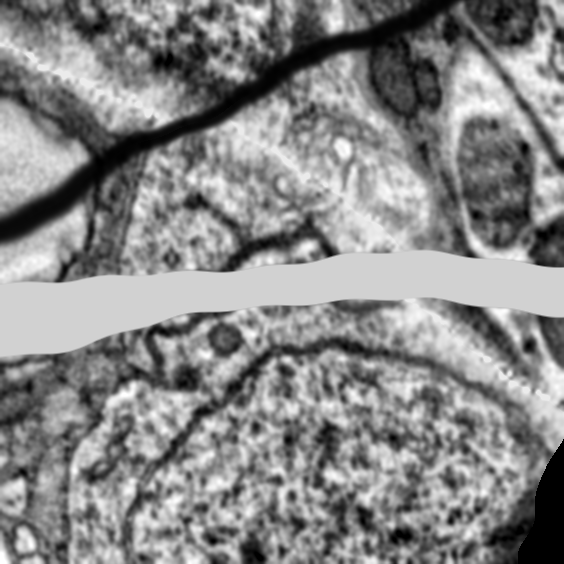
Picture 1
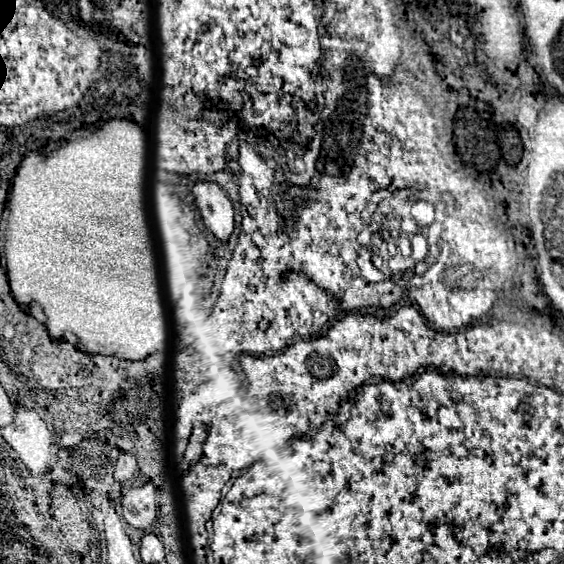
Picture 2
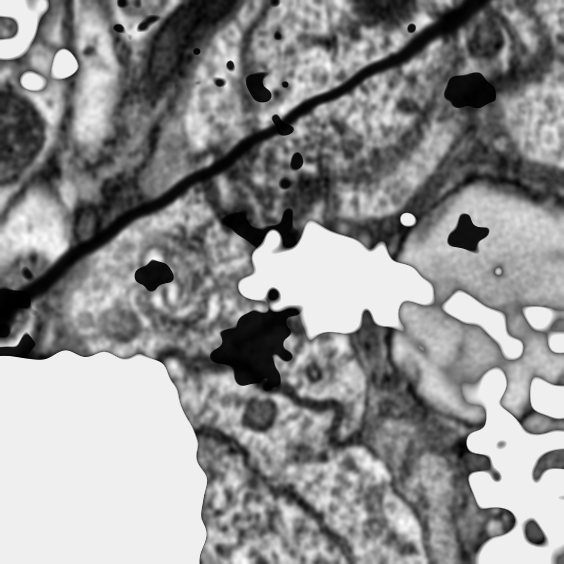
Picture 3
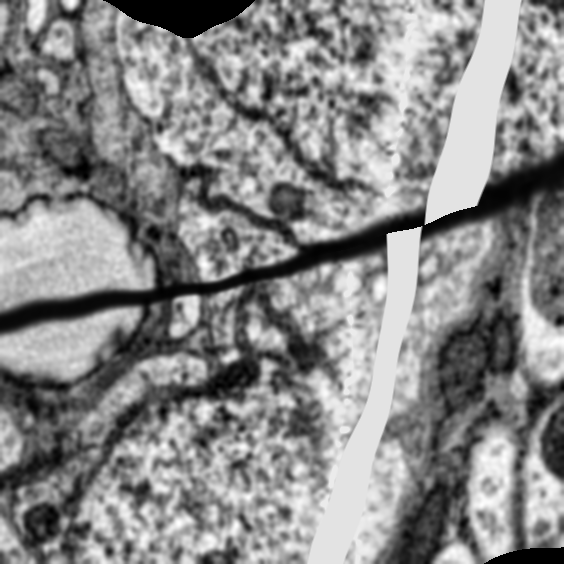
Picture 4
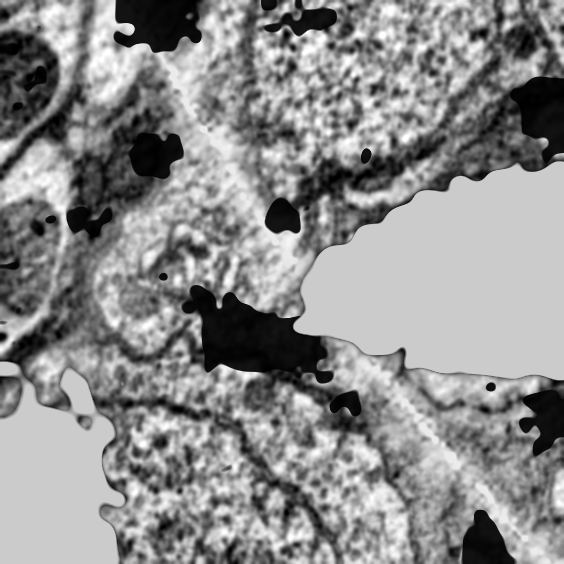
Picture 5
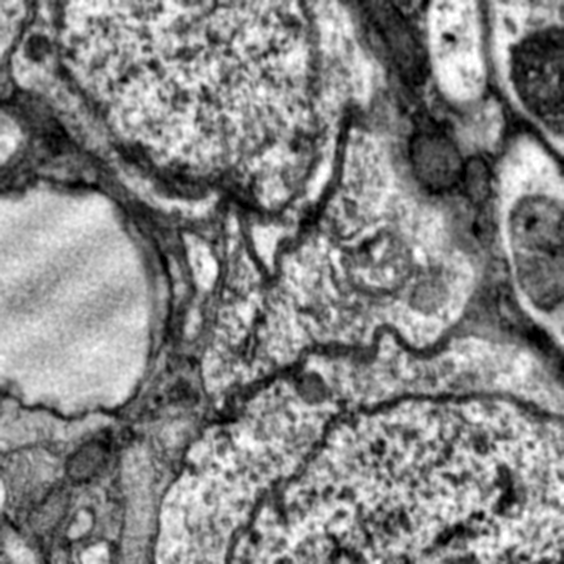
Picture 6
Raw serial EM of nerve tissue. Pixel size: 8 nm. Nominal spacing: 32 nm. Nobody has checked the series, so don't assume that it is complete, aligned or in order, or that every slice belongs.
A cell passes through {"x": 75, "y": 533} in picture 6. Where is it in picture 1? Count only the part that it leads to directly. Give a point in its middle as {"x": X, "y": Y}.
{"x": 1, "y": 456}

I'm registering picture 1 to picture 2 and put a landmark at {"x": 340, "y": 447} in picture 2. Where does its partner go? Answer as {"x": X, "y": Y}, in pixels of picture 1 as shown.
{"x": 243, "y": 424}

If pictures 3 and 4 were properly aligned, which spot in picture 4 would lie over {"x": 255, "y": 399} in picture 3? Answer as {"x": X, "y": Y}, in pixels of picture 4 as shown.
{"x": 291, "y": 216}

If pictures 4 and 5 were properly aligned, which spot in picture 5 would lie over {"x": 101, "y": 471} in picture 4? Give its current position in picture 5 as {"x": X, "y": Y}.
{"x": 456, "y": 87}

